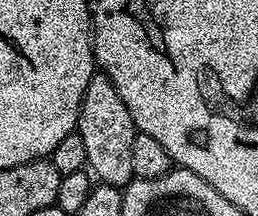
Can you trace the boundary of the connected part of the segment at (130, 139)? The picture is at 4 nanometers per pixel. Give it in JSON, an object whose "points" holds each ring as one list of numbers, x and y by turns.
{"points":[[94,72,88,81,75,132,83,135,83,144,87,150,87,166,100,184,124,187,134,180,131,143,135,143,137,128,133,126,127,103,123,103,114,84,103,72]]}

